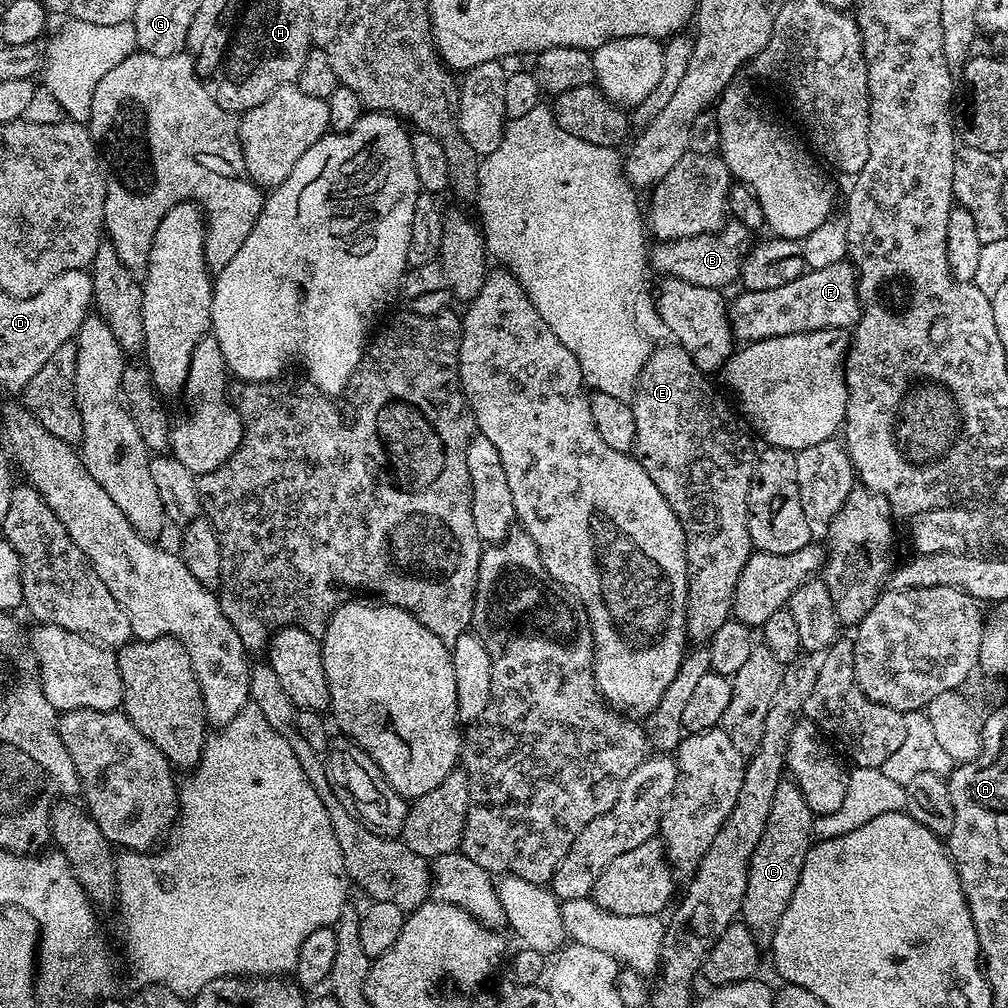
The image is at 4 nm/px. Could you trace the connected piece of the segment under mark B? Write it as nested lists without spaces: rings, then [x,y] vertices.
[[[729,219],[719,232],[707,236],[691,236],[681,240],[665,240],[657,243],[650,252],[651,271],[664,272],[665,277],[673,276],[698,286],[710,286],[721,290],[727,284],[736,284],[740,278],[740,268],[744,265],[744,253],[750,247],[750,230],[742,222]]]

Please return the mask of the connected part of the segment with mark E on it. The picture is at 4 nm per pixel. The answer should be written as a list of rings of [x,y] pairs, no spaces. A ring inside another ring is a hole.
[[[675,342],[667,343],[661,348],[653,347],[636,383],[636,391],[630,397],[636,431],[634,455],[646,474],[650,474],[654,486],[662,490],[674,514],[678,514],[678,522],[682,522],[688,559],[688,639],[692,642],[707,642],[718,626],[725,624],[732,616],[732,599],[742,566],[746,566],[754,551],[748,529],[748,491],[758,452],[752,449],[749,429],[744,429],[736,421],[737,413],[728,409],[727,402],[708,381],[711,379],[700,372],[698,366],[694,366],[686,349]]]

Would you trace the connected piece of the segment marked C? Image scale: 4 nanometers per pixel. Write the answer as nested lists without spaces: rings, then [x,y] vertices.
[[[791,778],[780,780],[778,791],[774,793],[774,803],[770,806],[770,818],[766,818],[766,830],[762,830],[762,838],[758,838],[758,846],[754,846],[754,854],[748,863],[746,894],[740,907],[742,922],[761,946],[771,945],[778,922],[782,922],[782,914],[786,914],[790,898],[794,898],[806,854],[814,843],[813,819],[814,814],[800,785]]]

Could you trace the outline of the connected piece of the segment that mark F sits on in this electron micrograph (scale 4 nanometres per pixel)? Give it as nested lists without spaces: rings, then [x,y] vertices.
[[[841,262],[822,269],[805,271],[803,276],[774,290],[741,291],[741,296],[728,306],[728,321],[737,341],[751,342],[802,334],[827,328],[851,329],[860,318],[860,296],[856,293],[856,270],[851,263]]]

